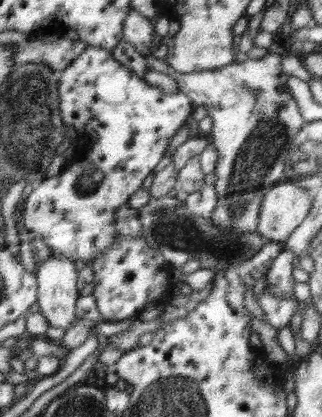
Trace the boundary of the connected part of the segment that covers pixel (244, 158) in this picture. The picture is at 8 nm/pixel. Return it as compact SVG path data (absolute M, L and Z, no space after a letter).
M268 52L259 60L248 59L242 63L234 62L218 69L192 73L173 70L160 60L160 55L145 59L148 69L174 79L180 91L184 92L194 105L204 106L207 115L213 120L213 127L208 137L218 151L218 162L212 172L217 178L213 185L218 193L218 204L210 214L210 221L220 229L230 229L238 235L256 230L262 199L269 188L282 180L290 145L306 123L288 86L288 75L282 71L283 58L276 53Z

